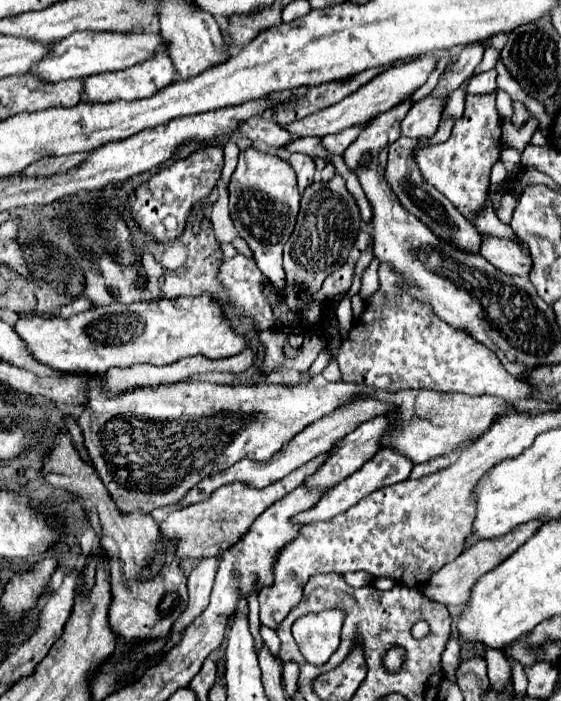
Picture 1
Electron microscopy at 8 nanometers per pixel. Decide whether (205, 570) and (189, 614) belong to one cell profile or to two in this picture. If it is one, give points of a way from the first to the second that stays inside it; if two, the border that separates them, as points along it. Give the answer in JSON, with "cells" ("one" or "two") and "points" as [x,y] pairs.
{"cells":"one","points":[[203,592]]}

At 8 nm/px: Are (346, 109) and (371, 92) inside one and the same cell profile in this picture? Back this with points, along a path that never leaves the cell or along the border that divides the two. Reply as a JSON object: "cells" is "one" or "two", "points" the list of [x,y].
{"cells":"one","points":[[362,108]]}

